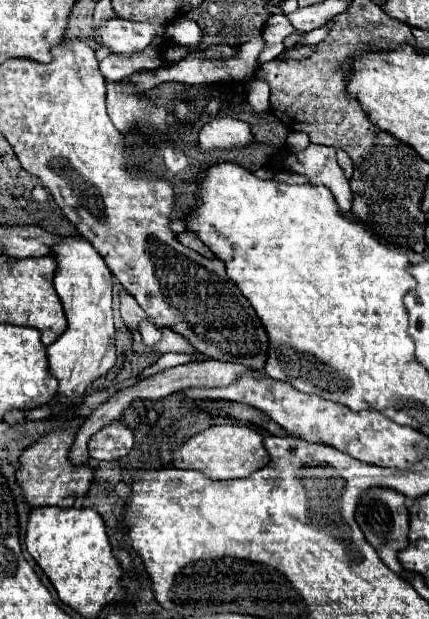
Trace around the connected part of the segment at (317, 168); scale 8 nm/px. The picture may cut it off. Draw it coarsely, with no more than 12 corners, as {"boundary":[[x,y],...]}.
{"boundary":[[332,147],[280,155],[280,169],[326,185],[342,213],[352,191]]}

